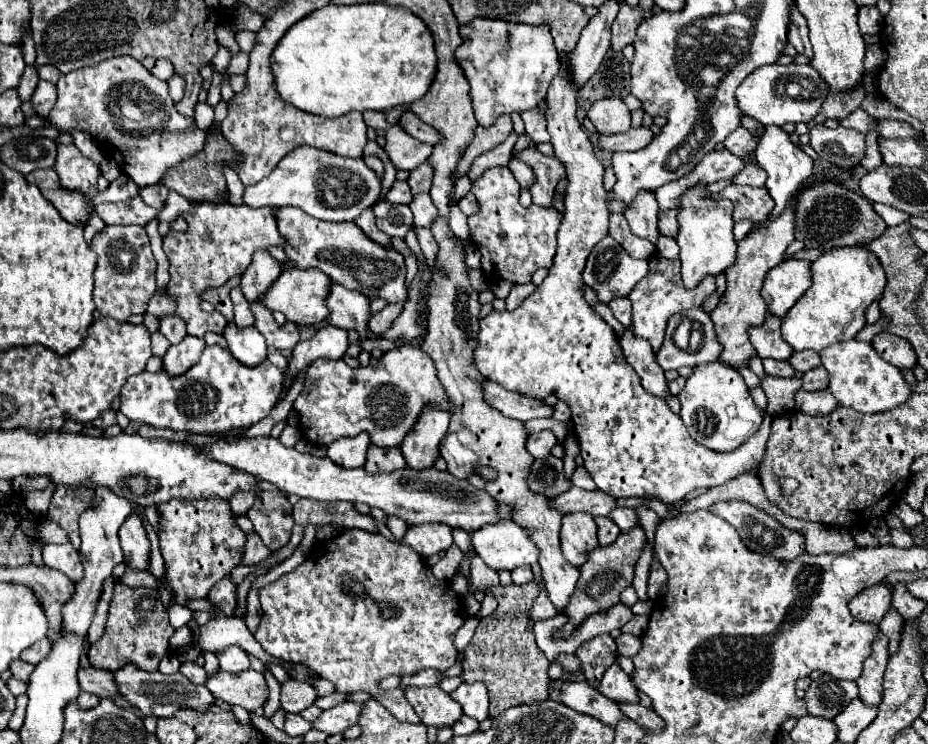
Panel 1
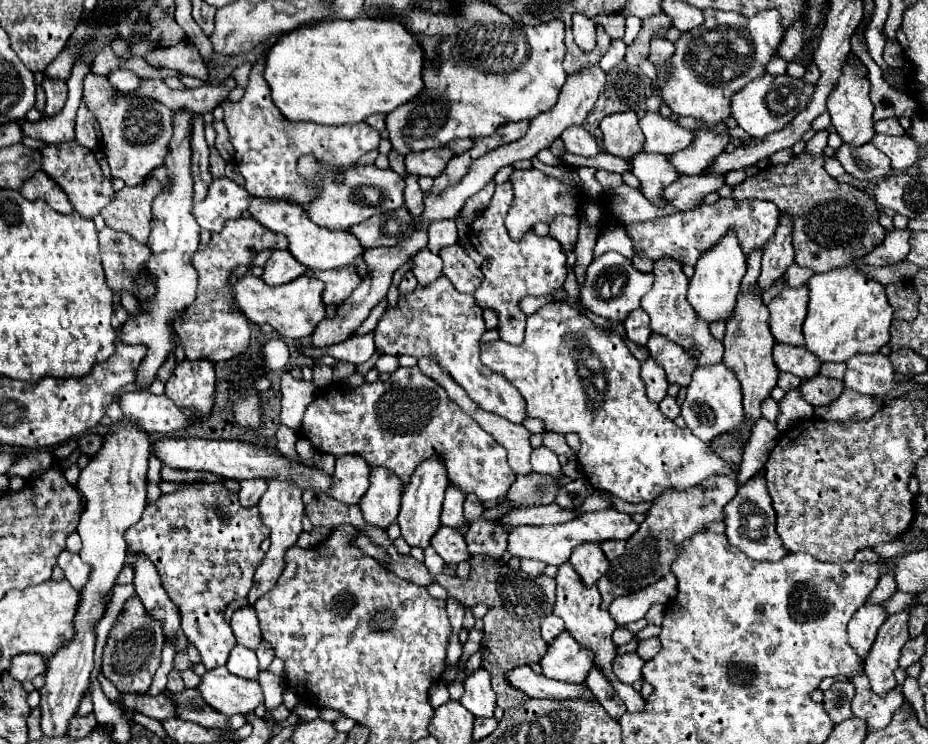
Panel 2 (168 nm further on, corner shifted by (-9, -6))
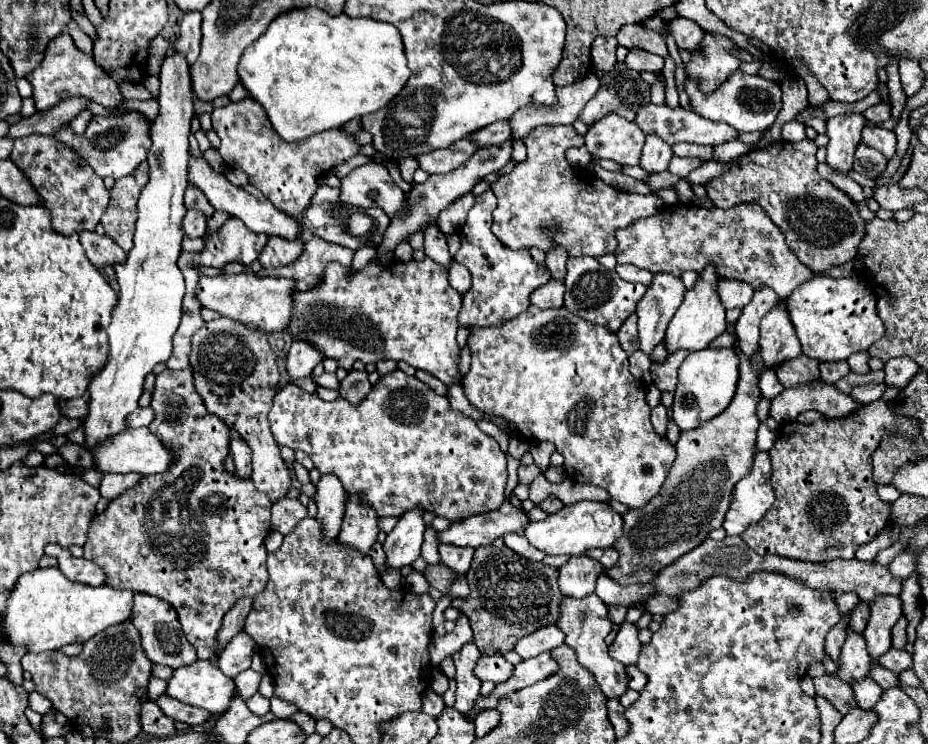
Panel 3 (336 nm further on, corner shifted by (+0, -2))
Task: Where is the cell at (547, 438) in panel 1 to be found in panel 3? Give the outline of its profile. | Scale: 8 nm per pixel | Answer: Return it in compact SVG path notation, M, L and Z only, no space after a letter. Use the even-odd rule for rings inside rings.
M520 464L520 468L518 468L518 484L530 484L538 476L540 476L540 470L536 468L536 464L532 464L532 466Z

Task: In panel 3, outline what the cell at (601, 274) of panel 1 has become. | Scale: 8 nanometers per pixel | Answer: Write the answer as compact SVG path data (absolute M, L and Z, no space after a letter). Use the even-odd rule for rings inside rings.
M578 258L568 260L568 274L564 280L566 294L564 294L564 306L574 312L576 316L592 322L602 324L612 332L618 332L618 328L624 324L624 320L636 312L636 304L642 300L646 286L632 284L622 280L616 270L608 270L602 264L598 264L596 258Z

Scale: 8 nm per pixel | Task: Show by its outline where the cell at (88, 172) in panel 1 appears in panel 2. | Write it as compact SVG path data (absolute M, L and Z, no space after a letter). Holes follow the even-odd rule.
M61 142L61 144L45 146L43 148L43 170L47 172L49 178L53 178L65 190L75 212L79 212L83 218L93 218L95 214L99 214L101 208L109 204L109 200L113 200L115 190L111 182L103 176L101 166L95 162L91 150L81 146L79 142Z

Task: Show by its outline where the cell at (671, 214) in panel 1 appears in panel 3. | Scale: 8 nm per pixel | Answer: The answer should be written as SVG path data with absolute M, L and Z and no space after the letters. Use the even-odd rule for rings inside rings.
M676 204L676 206L664 206L656 216L650 216L648 220L638 220L630 224L630 228L622 228L616 232L618 238L618 248L614 252L618 264L634 264L638 268L646 268L652 274L662 272L662 274L672 274L672 276L682 276L682 272L692 270L692 272L702 272L706 266L714 266L716 274L720 278L734 278L748 282L754 290L760 290L764 286L772 288L782 300L794 292L800 284L808 282L814 274L790 252L790 248L784 242L784 236L780 228L758 208L758 204L740 204L728 210L722 208L700 208L700 206L686 206L686 204Z

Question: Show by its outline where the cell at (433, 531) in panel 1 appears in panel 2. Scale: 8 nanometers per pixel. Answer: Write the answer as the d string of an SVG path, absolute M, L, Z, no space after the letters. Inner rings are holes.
M441 526L435 532L435 536L431 538L431 546L445 560L445 564L459 564L459 562L471 558L471 554L467 552L463 534L449 526Z

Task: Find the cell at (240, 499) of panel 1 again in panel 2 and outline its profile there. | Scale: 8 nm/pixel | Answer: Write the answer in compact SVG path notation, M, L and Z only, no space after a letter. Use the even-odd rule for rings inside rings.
M243 480L239 482L241 490L239 490L239 502L243 508L251 508L257 506L259 498L265 494L267 484L263 484L263 480Z

